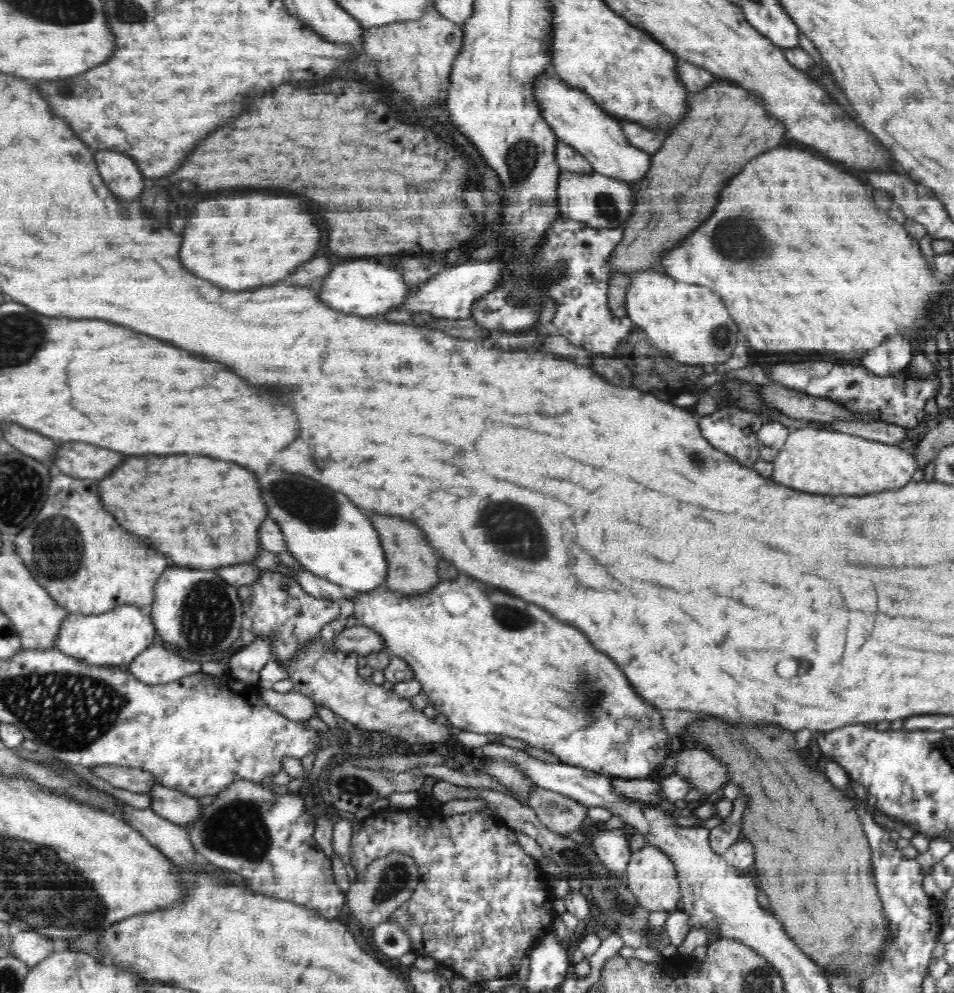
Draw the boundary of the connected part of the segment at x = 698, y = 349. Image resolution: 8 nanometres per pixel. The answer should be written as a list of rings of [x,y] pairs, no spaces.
[[[654,270],[636,272],[630,277],[630,284],[625,292],[626,317],[635,329],[642,330],[647,335],[649,341],[657,349],[666,352],[666,355],[670,356],[672,360],[689,365],[711,364],[716,366],[730,360],[736,344],[738,344],[738,334],[741,332],[734,320],[730,318],[726,306],[720,302],[720,298],[716,298],[716,294],[712,294],[713,290],[708,290],[704,286],[684,284],[668,274],[664,275],[654,272]]]

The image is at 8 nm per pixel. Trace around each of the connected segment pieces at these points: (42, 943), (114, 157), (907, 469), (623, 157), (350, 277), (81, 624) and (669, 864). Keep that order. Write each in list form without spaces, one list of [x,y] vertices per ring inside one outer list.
[[[27,929],[12,930],[11,945],[15,951],[14,956],[30,968],[56,952],[54,942],[50,938]]]
[[[100,150],[96,152],[96,164],[104,182],[108,182],[108,186],[112,186],[120,198],[136,198],[142,192],[142,174],[124,154]]]
[[[800,428],[789,433],[774,460],[774,482],[804,490],[810,494],[860,496],[882,490],[896,490],[910,482],[918,469],[912,450],[874,442],[844,432]]]
[[[554,73],[536,80],[536,99],[544,119],[550,123],[559,141],[573,146],[592,165],[594,172],[630,183],[642,180],[651,168],[651,154],[632,146],[620,126],[621,120],[608,116],[592,97],[571,88]]]
[[[354,260],[346,264],[336,264],[319,286],[318,298],[328,302],[328,306],[353,315],[376,316],[384,315],[390,308],[398,308],[407,298],[408,288],[402,280],[402,274],[394,268],[370,262],[370,260]]]
[[[125,603],[104,614],[70,612],[62,622],[55,649],[96,666],[128,665],[153,643],[156,633],[148,610]]]
[[[648,845],[634,852],[627,866],[625,881],[629,892],[632,892],[633,898],[645,912],[666,911],[669,913],[680,909],[682,894],[674,863],[659,848]]]

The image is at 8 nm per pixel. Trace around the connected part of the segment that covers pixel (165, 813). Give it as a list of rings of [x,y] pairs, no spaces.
[[[156,783],[147,792],[151,796],[150,809],[158,816],[174,824],[188,826],[200,818],[204,806],[196,797],[178,792],[178,790]]]

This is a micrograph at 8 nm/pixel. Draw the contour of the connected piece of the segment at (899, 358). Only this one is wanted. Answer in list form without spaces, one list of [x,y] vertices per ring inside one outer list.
[[[888,336],[880,346],[868,350],[862,364],[876,376],[890,376],[906,370],[912,356],[912,346],[906,336]]]

